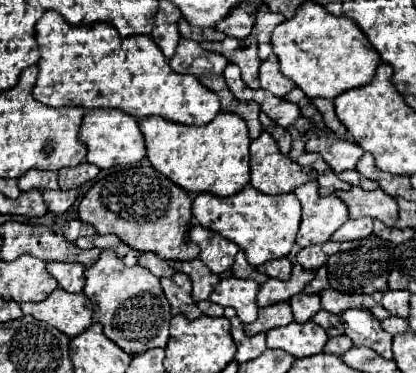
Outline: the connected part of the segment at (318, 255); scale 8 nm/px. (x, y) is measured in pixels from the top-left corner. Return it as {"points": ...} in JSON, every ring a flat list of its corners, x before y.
{"points":[[312,245,306,249,300,249,300,253,296,255,296,263,300,263,306,269,318,269,328,261,328,255,322,251,320,245]]}

